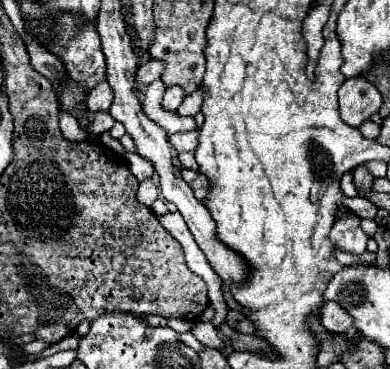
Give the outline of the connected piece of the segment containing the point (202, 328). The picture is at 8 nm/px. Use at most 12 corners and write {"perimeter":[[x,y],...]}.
{"perimeter":[[209,321],[197,323],[191,333],[205,347],[223,349],[225,341]]}

